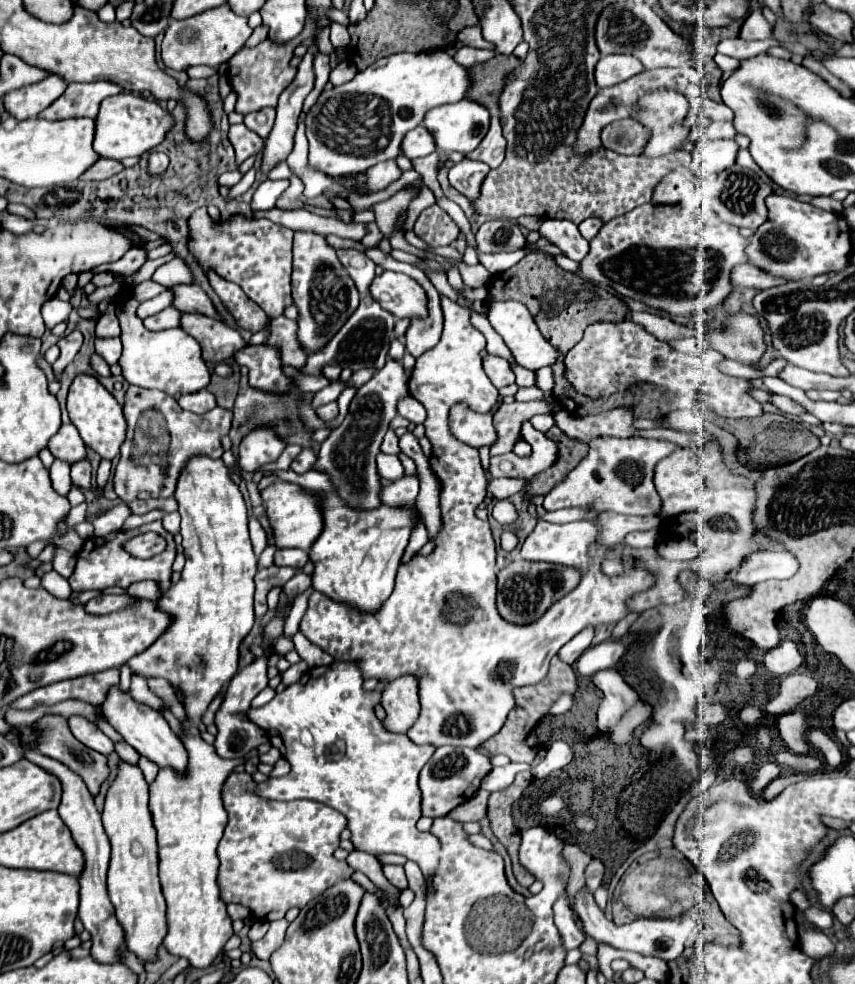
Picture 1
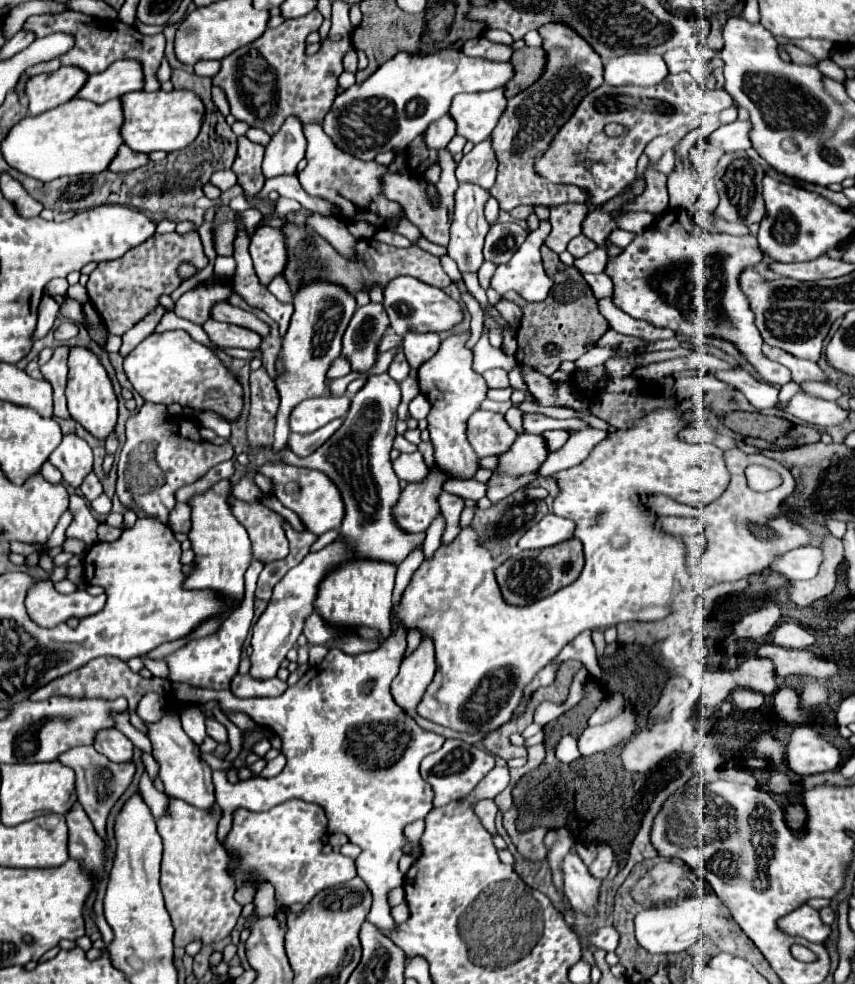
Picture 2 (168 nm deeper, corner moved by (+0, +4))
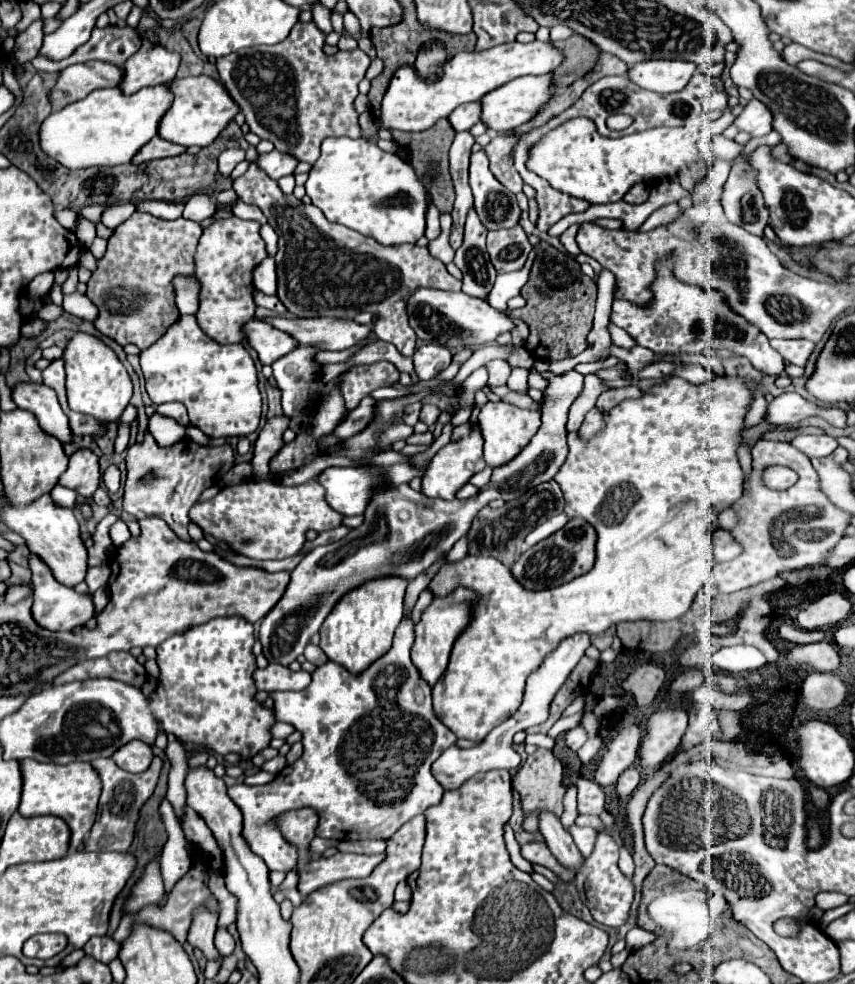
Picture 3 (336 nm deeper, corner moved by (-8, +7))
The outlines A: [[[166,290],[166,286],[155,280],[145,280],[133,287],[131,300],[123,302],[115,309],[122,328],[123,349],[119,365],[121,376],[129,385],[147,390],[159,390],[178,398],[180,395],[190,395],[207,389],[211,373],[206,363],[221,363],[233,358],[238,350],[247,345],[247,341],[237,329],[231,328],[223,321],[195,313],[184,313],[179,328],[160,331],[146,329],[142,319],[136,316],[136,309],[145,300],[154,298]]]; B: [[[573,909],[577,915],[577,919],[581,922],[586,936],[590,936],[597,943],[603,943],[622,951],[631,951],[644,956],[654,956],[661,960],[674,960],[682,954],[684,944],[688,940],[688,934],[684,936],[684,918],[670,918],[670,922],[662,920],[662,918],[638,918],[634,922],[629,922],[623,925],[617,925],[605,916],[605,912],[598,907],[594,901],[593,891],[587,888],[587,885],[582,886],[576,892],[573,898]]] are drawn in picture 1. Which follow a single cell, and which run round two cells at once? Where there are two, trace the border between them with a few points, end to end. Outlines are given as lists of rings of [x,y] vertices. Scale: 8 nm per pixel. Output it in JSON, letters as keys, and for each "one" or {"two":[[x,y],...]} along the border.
{"A":{"two":[[179,327],[197,342],[200,346],[201,357],[206,362]]},"B":"one"}

